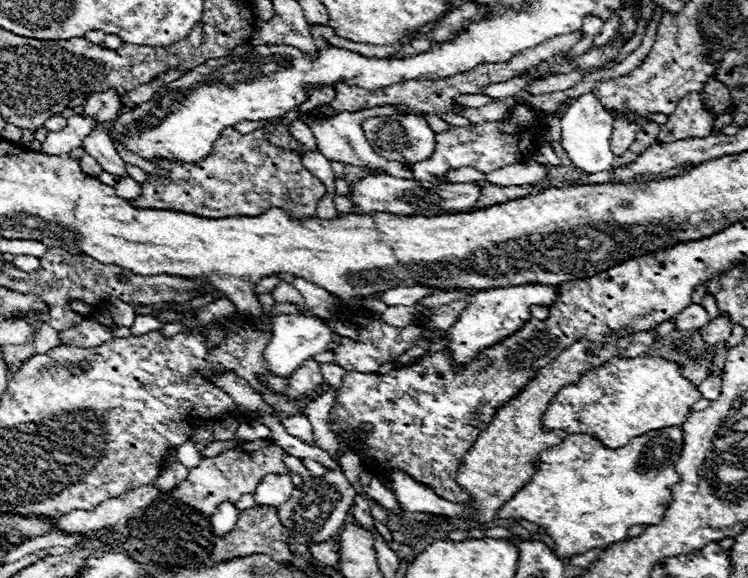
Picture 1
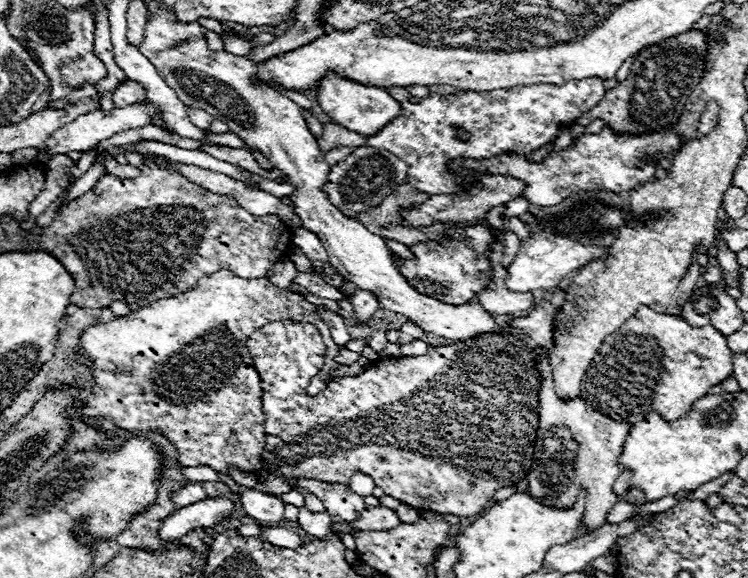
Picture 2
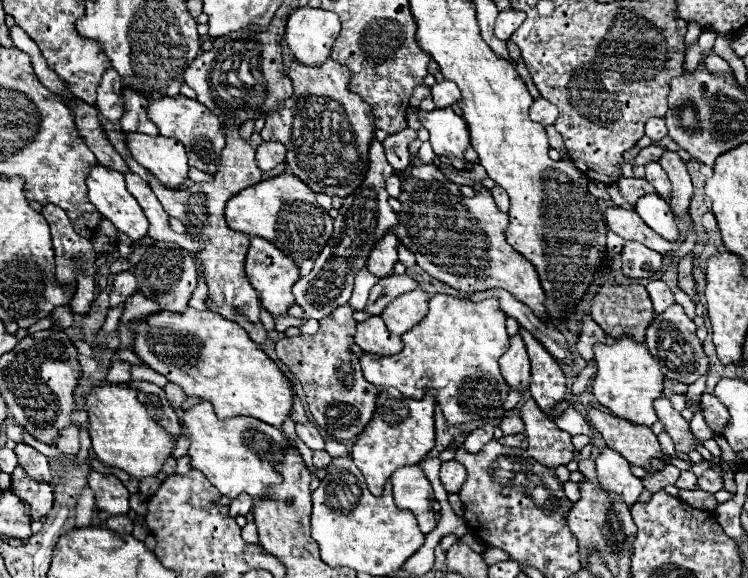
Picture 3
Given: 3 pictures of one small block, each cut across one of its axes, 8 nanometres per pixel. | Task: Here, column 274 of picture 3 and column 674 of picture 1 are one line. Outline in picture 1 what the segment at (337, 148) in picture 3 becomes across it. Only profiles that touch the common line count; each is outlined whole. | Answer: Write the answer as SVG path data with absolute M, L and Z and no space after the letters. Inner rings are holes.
M702 92L686 94L674 114L668 116L668 122L660 126L658 142L676 142L688 138L704 138L712 132L714 118L702 102Z

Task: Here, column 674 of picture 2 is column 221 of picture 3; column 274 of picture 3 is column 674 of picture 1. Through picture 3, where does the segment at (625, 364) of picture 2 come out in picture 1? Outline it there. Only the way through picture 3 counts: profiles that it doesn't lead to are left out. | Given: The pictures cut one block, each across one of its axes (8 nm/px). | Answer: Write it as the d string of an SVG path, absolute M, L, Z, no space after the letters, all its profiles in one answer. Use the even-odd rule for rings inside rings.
M638 356L638 358L612 358L606 366L598 366L586 372L576 386L566 386L558 392L554 402L550 402L542 426L546 430L564 430L566 434L590 434L600 440L606 448L622 448L632 438L642 436L650 430L660 430L668 426L682 426L688 418L688 408L700 400L698 390L680 374L680 368L664 358Z

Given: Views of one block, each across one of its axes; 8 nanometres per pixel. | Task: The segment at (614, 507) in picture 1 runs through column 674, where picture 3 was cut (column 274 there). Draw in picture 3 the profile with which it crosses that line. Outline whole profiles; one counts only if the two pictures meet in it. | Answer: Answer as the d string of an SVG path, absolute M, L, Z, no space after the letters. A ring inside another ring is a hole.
M200 402L186 410L180 424L190 440L188 456L192 470L200 470L222 496L236 498L242 492L248 492L252 498L262 498L266 486L282 482L280 474L274 472L274 464L284 456L288 440L278 428L248 416L218 420L208 402Z

